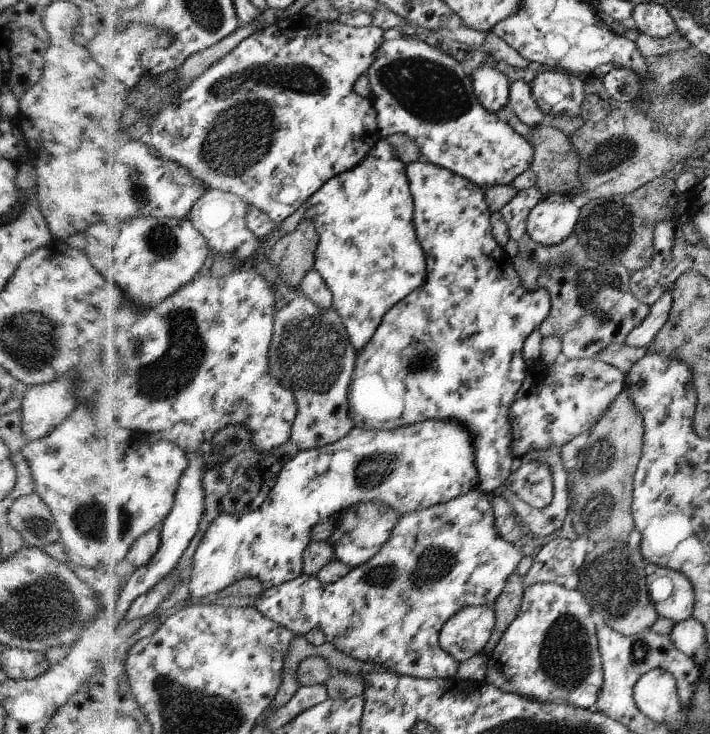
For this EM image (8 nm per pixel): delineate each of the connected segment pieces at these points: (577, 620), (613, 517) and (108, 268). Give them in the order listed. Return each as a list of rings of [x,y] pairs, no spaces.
[[[543,582],[525,587],[523,590],[523,599],[521,600],[521,608],[515,619],[505,628],[504,634],[501,634],[501,639],[496,643],[494,650],[490,652],[490,663],[488,664],[487,676],[483,679],[484,682],[490,683],[500,690],[507,693],[516,693],[523,697],[534,699],[538,702],[555,702],[566,703],[573,707],[583,709],[593,709],[597,704],[598,697],[601,696],[601,690],[604,688],[604,666],[601,662],[600,643],[598,642],[597,630],[594,630],[594,622],[588,616],[587,600],[582,598],[581,592],[576,592],[576,589],[566,590],[562,585],[557,585],[555,582]]]
[[[624,390],[617,396],[608,412],[590,430],[586,444],[577,452],[577,464],[572,471],[572,496],[575,507],[573,527],[579,535],[586,535],[592,543],[606,537],[626,539],[635,526],[632,504],[634,480],[638,460],[641,460],[640,443],[644,440],[645,423],[631,396]]]
[[[142,217],[114,224],[94,223],[84,235],[86,254],[100,276],[109,281],[116,278],[127,297],[146,309],[153,309],[194,281],[211,249],[192,218]]]

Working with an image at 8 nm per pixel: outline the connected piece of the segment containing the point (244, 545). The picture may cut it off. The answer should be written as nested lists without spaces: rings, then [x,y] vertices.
[[[426,419],[390,429],[365,429],[355,426],[348,435],[334,444],[300,451],[286,461],[277,485],[260,510],[247,515],[224,514],[210,525],[205,542],[198,549],[193,578],[193,596],[216,595],[238,580],[260,579],[271,588],[282,586],[305,573],[305,552],[312,543],[314,527],[325,518],[338,516],[362,501],[382,501],[401,516],[428,509],[478,488],[479,472],[475,464],[473,432],[456,419]]]

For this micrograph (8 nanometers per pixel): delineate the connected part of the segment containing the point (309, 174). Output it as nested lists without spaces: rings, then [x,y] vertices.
[[[304,13],[290,15],[286,20],[274,24],[272,27],[256,31],[233,53],[226,55],[226,58],[219,60],[200,78],[197,78],[174,104],[157,115],[147,137],[148,144],[153,148],[155,155],[167,157],[175,163],[187,166],[195,177],[201,178],[210,188],[236,193],[253,207],[265,210],[278,224],[282,224],[286,218],[290,218],[294,212],[298,212],[327,182],[360,164],[372,152],[376,142],[380,140],[378,132],[381,130],[378,130],[378,126],[376,126],[377,110],[375,106],[370,104],[368,97],[358,96],[354,92],[354,82],[360,78],[360,74],[366,74],[372,66],[376,50],[384,41],[383,34],[384,31],[373,24],[366,28],[353,27],[340,20],[314,20]]]

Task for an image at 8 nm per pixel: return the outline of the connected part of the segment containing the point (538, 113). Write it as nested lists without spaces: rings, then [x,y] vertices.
[[[513,74],[514,83],[509,86],[509,101],[507,108],[512,111],[526,126],[536,127],[545,115],[534,102],[530,91],[529,78],[520,80],[518,74]]]

